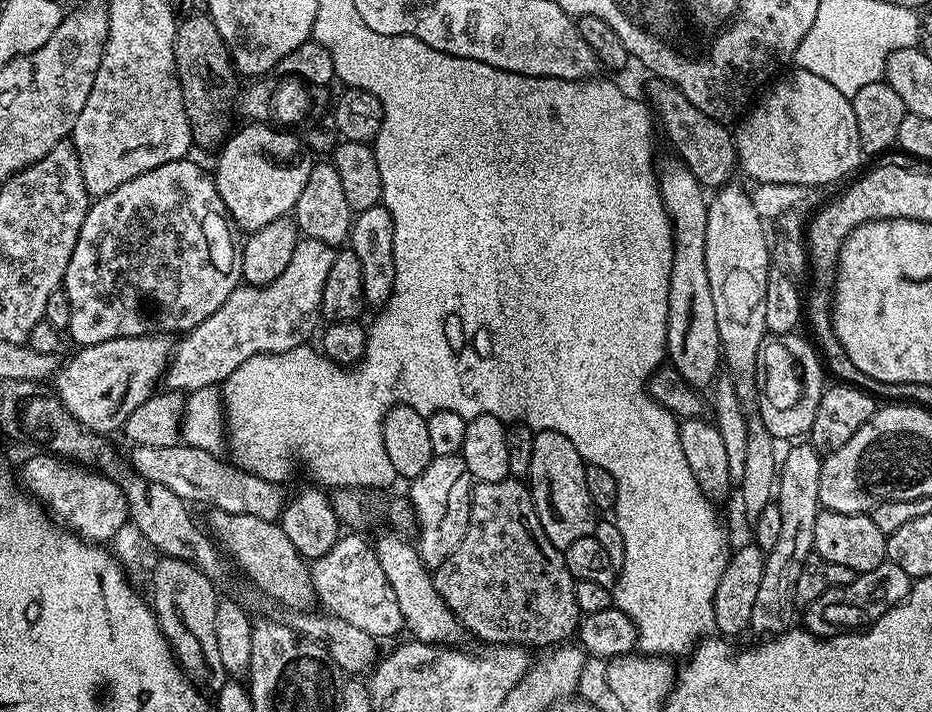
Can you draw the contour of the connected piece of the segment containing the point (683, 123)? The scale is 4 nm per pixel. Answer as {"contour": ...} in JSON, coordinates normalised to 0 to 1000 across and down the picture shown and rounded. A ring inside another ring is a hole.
{"contour":[[[707,110],[696,114],[693,140],[707,176],[709,171],[712,177],[712,185],[725,212],[722,215],[733,225],[740,244],[745,244],[745,250],[749,250],[749,256],[754,258],[756,265],[771,267],[778,263],[786,251],[785,240],[789,243],[792,236],[786,187],[780,185],[777,181],[780,178],[774,170],[753,160],[753,154],[749,154],[745,143],[740,143],[740,138],[736,138],[736,132],[732,132],[732,126],[727,126],[719,115]]]}

